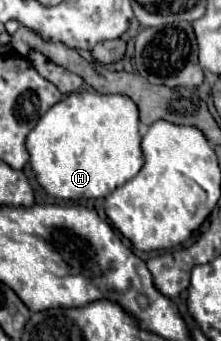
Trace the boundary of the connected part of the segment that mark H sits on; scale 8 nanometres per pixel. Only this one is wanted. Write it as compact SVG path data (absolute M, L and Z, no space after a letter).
M71 93L39 119L25 145L37 183L49 195L67 201L105 197L143 167L139 113L125 95Z

